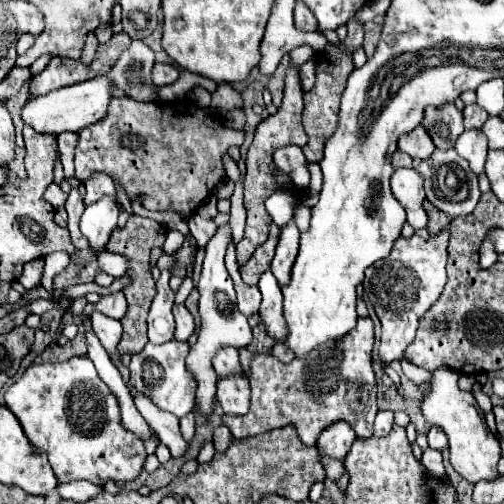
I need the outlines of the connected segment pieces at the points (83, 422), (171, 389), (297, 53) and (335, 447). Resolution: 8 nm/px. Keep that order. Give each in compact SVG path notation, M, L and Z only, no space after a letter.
M73 356L59 364L31 364L23 376L7 388L5 406L17 416L27 438L37 446L45 448L51 454L51 468L59 482L89 480L101 484L105 480L133 480L141 474L143 462L147 458L145 446L129 430L121 426L119 404L111 394L107 384L97 376L93 362L87 356Z
M171 340L167 344L151 344L147 342L147 346L131 356L131 384L133 390L139 390L143 394L147 394L147 398L151 398L151 402L155 402L155 406L159 406L161 410L167 410L171 414L175 414L177 418L183 418L185 414L189 414L195 406L195 378L191 376L191 372L187 370L185 358L189 354L189 344L187 342L177 342Z
M301 46L301 48L295 48L291 54L289 54L289 58L295 62L295 64L305 64L309 58L313 56L313 50L309 48L309 46Z
M337 420L337 422L333 422L331 426L327 426L321 432L321 436L317 440L317 446L327 456L343 460L347 456L347 452L349 452L355 438L357 436L355 436L353 428L345 420Z

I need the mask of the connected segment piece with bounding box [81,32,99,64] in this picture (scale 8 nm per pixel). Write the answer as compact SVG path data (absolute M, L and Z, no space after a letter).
M91 32L91 34L87 36L87 42L85 42L85 48L83 48L83 54L81 54L81 62L83 62L83 64L89 64L89 62L95 58L97 46L99 46L99 42L97 42L95 34Z

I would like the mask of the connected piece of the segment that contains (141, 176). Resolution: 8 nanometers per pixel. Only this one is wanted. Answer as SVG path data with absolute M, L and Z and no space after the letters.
M115 98L115 102L111 102L111 114L107 114L107 118L103 118L103 122L97 122L95 126L87 126L83 130L79 130L79 142L77 142L77 150L75 150L75 176L79 180L87 180L91 172L107 172L113 180L119 180L129 198L135 198L135 196L145 196L143 198L143 206L147 210L155 210L155 212L177 212L185 218L191 218L195 214L195 210L201 206L201 202L213 194L213 190L227 178L225 174L225 164L223 164L223 156L227 154L227 150L231 146L241 146L243 144L243 138L245 134L241 130L233 130L233 128L227 128L221 118L217 114L213 114L211 110L207 108L201 108L193 102L185 102L185 104L159 104L159 102L137 102L133 98Z

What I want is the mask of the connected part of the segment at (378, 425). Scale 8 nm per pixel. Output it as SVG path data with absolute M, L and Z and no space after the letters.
M385 410L385 412L379 412L377 418L375 418L375 432L373 436L375 438L383 438L391 432L393 428L393 412L391 410Z

